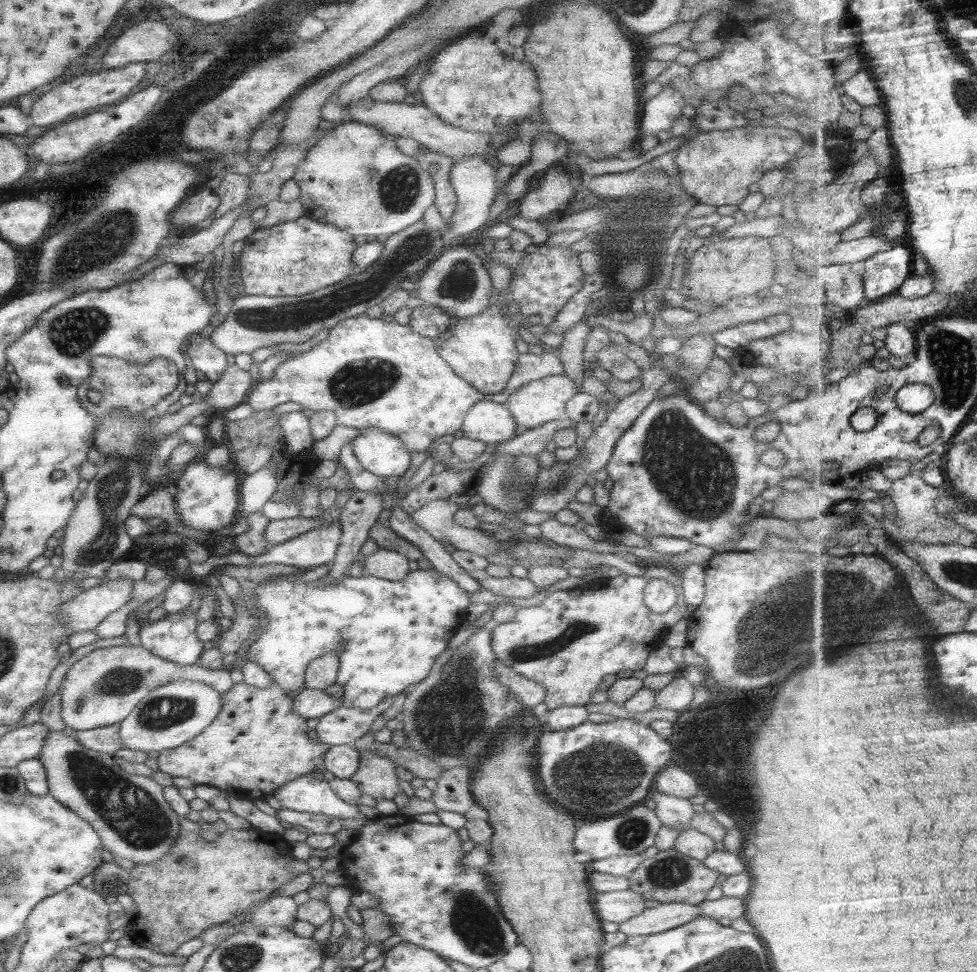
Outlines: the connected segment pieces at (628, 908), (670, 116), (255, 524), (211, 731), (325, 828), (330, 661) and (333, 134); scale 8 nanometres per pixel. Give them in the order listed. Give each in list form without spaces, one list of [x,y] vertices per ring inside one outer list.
[[[629,889],[595,893],[593,907],[601,924],[619,924],[637,916],[645,908],[645,898]]]
[[[662,87],[659,94],[642,101],[640,106],[638,130],[641,135],[655,136],[659,131],[667,131],[681,114],[680,110],[686,106],[686,100],[678,90],[671,87]]]
[[[260,510],[247,515],[247,531],[233,537],[236,550],[244,554],[249,560],[263,554],[267,550],[264,529],[269,521]]]
[[[269,678],[270,684],[265,687],[253,687],[245,683],[235,683],[225,694],[220,694],[221,710],[219,714],[215,716],[214,720],[211,721],[207,727],[199,734],[197,734],[193,739],[185,742],[182,746],[178,748],[171,748],[167,750],[162,750],[158,752],[158,757],[155,759],[157,763],[157,771],[163,774],[168,774],[171,778],[187,778],[195,785],[209,785],[217,787],[222,790],[226,795],[234,796],[239,800],[255,801],[257,799],[264,799],[267,796],[271,796],[275,789],[279,786],[293,780],[294,778],[307,776],[317,766],[322,766],[323,755],[326,754],[327,745],[321,742],[313,742],[307,736],[308,729],[306,728],[305,719],[301,718],[298,714],[295,714],[291,710],[291,697],[287,697],[287,692],[283,690],[278,684],[273,682],[273,679]]]
[[[280,809],[275,818],[285,824],[286,827],[302,826],[313,834],[335,834],[342,828],[341,820],[330,816],[321,816],[321,814],[307,814],[307,812]]]
[[[337,652],[323,654],[311,660],[303,673],[304,688],[325,690],[336,682],[338,670]]]
[[[351,121],[334,127],[309,149],[303,161],[295,167],[292,179],[298,187],[297,200],[301,202],[303,217],[332,224],[352,237],[387,236],[420,220],[425,208],[433,202],[431,176],[421,170],[412,157],[401,154],[395,142],[381,136],[374,127]]]

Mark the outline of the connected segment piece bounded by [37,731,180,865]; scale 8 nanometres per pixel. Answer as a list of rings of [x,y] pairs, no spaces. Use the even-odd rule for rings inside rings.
[[[63,731],[47,732],[37,759],[45,769],[48,794],[91,824],[99,834],[102,849],[110,852],[114,858],[125,858],[134,864],[142,865],[154,861],[170,849],[178,833],[180,817],[165,802],[163,787],[151,777],[125,772],[114,762],[112,755],[85,750],[73,737],[63,735]]]

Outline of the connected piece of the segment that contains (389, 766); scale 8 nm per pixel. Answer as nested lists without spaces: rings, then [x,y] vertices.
[[[359,750],[358,767],[348,778],[359,789],[360,794],[375,800],[392,800],[400,789],[394,763],[385,757],[375,755],[374,751]]]

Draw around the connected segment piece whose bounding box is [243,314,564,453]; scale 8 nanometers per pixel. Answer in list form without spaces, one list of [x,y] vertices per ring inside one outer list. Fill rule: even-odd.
[[[367,315],[343,319],[327,331],[327,337],[306,352],[294,354],[279,363],[273,370],[273,375],[265,381],[253,383],[243,404],[253,410],[270,410],[283,402],[295,402],[301,408],[318,412],[328,410],[335,415],[337,425],[359,430],[375,427],[384,430],[398,438],[407,452],[421,452],[428,443],[437,440],[445,434],[453,435],[460,429],[467,410],[477,402],[487,401],[504,404],[507,397],[520,386],[554,374],[564,374],[562,364],[550,352],[542,351],[535,357],[518,354],[515,368],[506,382],[505,388],[497,394],[483,394],[476,391],[470,384],[452,372],[451,367],[439,358],[434,347],[437,341],[450,337],[449,329],[436,338],[418,336],[408,325],[400,322],[384,322],[379,318],[369,318]]]

